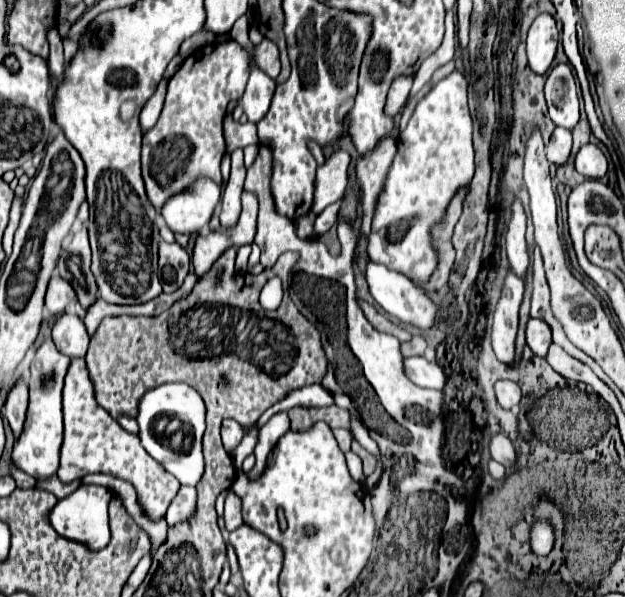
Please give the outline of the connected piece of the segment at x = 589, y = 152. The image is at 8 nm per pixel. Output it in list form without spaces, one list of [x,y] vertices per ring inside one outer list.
[[[585,144],[575,156],[575,168],[585,178],[603,178],[607,172],[607,158],[595,144]]]

